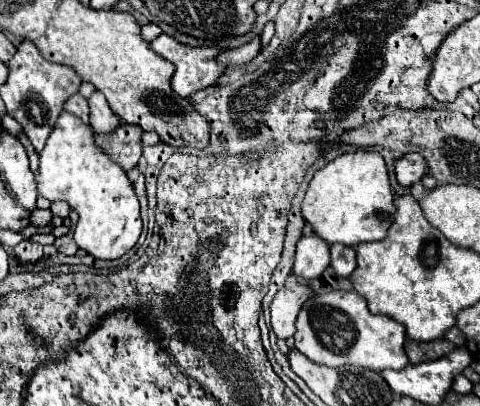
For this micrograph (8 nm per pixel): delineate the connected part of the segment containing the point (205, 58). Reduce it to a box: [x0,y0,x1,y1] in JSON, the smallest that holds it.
[150,33,224,97]

